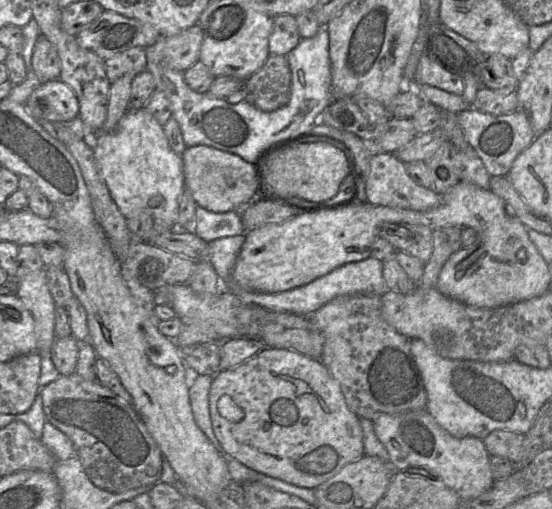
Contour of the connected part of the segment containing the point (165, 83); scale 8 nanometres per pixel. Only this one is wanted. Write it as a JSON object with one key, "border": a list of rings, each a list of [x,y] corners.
{"border":[[[321,28],[312,38],[301,39],[299,44],[286,55],[292,72],[291,96],[287,105],[272,112],[264,112],[247,101],[230,104],[225,99],[216,99],[207,93],[194,92],[185,83],[184,72],[174,70],[160,60],[155,44],[145,48],[145,55],[146,70],[153,76],[155,90],[162,91],[168,98],[172,117],[180,126],[186,148],[208,146],[237,155],[250,164],[253,163],[258,153],[271,143],[311,131],[322,111],[333,102],[329,33],[326,28]]]}

